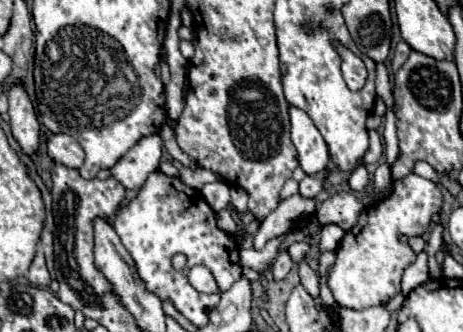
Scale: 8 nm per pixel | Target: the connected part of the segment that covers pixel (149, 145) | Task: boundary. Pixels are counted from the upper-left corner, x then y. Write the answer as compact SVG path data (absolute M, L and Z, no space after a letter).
M158 134L142 138L114 168L110 168L112 176L126 188L126 190L140 190L146 182L146 178L158 170L160 158L162 158L164 142Z

